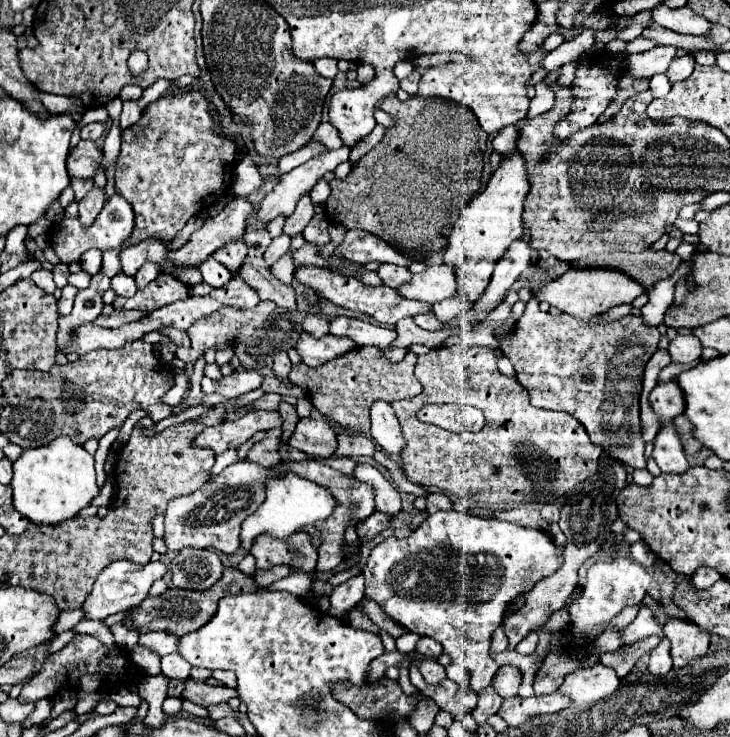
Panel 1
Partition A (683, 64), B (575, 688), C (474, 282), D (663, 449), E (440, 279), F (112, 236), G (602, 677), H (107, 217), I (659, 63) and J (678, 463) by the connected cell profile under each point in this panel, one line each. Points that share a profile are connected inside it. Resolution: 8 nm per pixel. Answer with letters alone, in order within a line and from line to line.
A
B G
C
D J
E
F H
I

